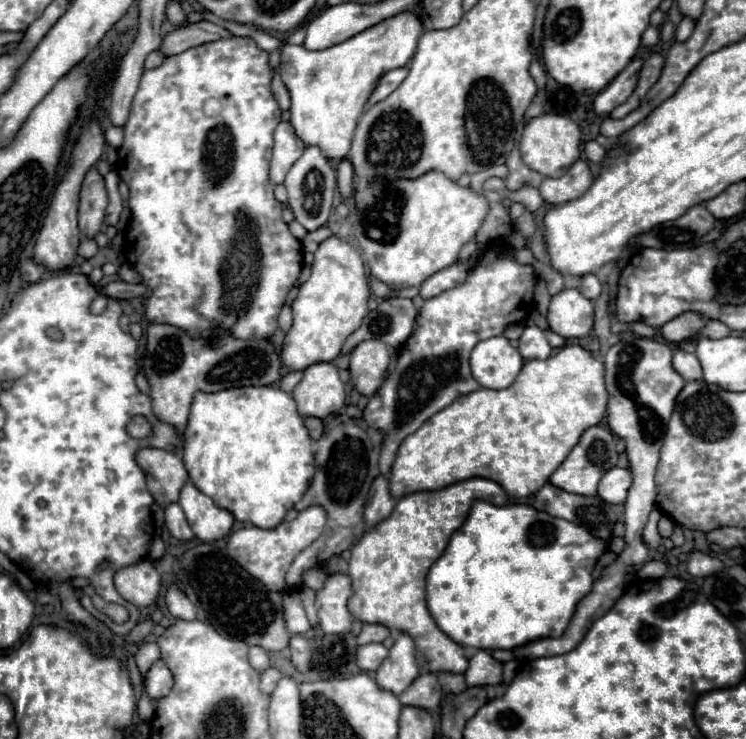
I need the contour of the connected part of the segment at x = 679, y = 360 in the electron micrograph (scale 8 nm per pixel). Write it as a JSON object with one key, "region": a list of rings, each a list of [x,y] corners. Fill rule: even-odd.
{"region":[[[675,349],[673,353],[673,367],[677,369],[677,373],[685,379],[685,381],[693,381],[693,379],[701,379],[701,363],[697,359],[695,353],[687,353],[681,349]]]}

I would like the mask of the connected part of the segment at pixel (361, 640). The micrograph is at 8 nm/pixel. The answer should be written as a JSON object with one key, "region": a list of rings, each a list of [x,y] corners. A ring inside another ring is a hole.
{"region":[[[365,623],[361,633],[357,635],[357,643],[359,645],[365,645],[369,641],[383,641],[385,637],[391,635],[391,629],[385,627],[385,625],[379,625],[379,623]]]}

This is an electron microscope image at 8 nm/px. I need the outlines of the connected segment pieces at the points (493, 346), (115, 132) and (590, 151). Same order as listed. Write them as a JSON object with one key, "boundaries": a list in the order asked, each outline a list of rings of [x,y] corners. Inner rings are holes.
{"boundaries":[[[[503,335],[481,341],[473,349],[469,363],[475,381],[487,389],[509,387],[523,367],[519,351]]],[[[109,127],[109,129],[105,131],[105,139],[107,139],[107,143],[109,143],[113,149],[119,149],[121,143],[123,143],[123,129],[113,129],[113,127]]],[[[587,141],[587,143],[585,143],[585,155],[587,155],[589,161],[601,163],[603,157],[605,157],[605,149],[603,149],[597,141]]]]}

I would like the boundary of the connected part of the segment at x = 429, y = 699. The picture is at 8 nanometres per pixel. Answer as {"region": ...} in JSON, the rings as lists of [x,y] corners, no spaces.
{"region":[[[423,673],[409,685],[409,689],[405,689],[399,695],[399,701],[403,705],[413,705],[413,707],[437,711],[441,697],[443,697],[443,691],[441,691],[441,685],[437,681],[437,675],[435,673]]]}

